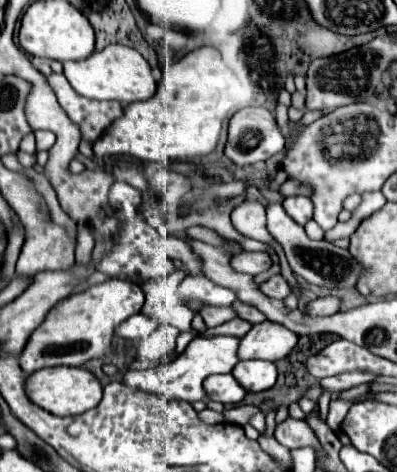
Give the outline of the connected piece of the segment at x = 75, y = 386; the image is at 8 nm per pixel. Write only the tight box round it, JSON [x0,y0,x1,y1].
[25,366,103,416]

